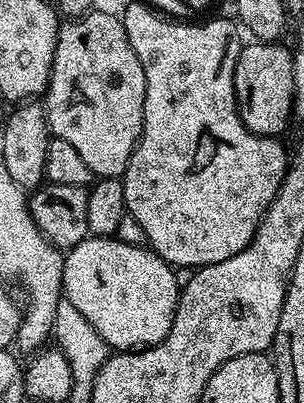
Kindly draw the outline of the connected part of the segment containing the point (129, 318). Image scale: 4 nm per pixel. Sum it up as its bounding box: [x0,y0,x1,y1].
[63,236,180,350]

